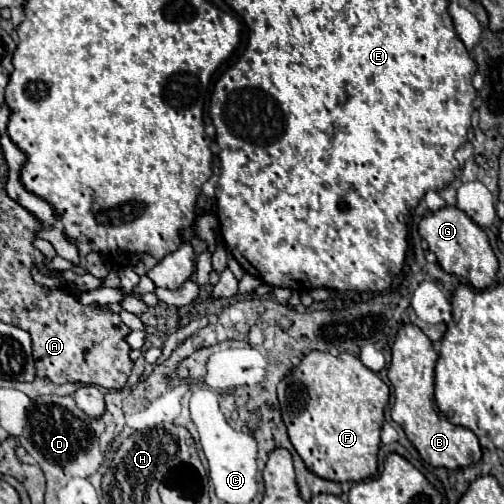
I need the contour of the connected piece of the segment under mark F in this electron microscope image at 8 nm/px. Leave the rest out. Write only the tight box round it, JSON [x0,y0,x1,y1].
[277,352,389,482]

